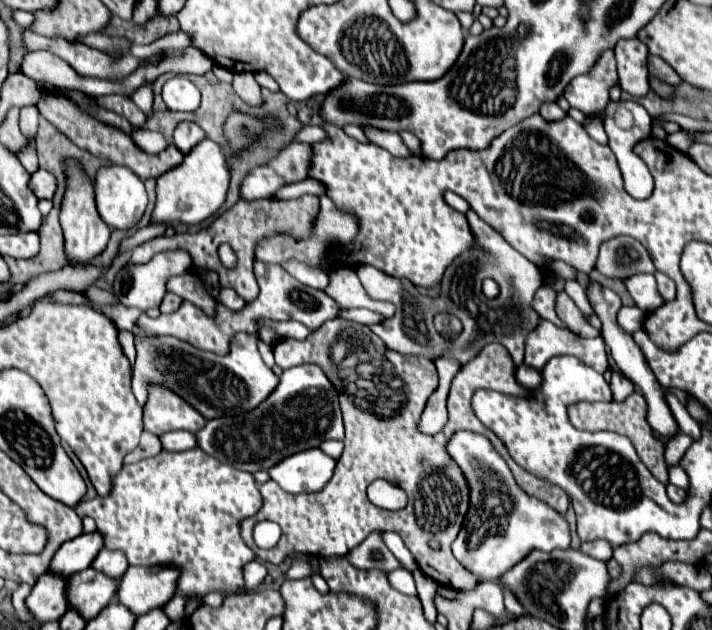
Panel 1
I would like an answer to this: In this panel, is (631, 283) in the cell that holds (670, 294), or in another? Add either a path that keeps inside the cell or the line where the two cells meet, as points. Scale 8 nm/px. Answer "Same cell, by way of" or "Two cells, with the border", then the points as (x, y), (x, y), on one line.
Two cells, with the border (654, 274), (657, 284), (657, 291), (660, 293), (660, 296), (664, 299), (664, 302)

